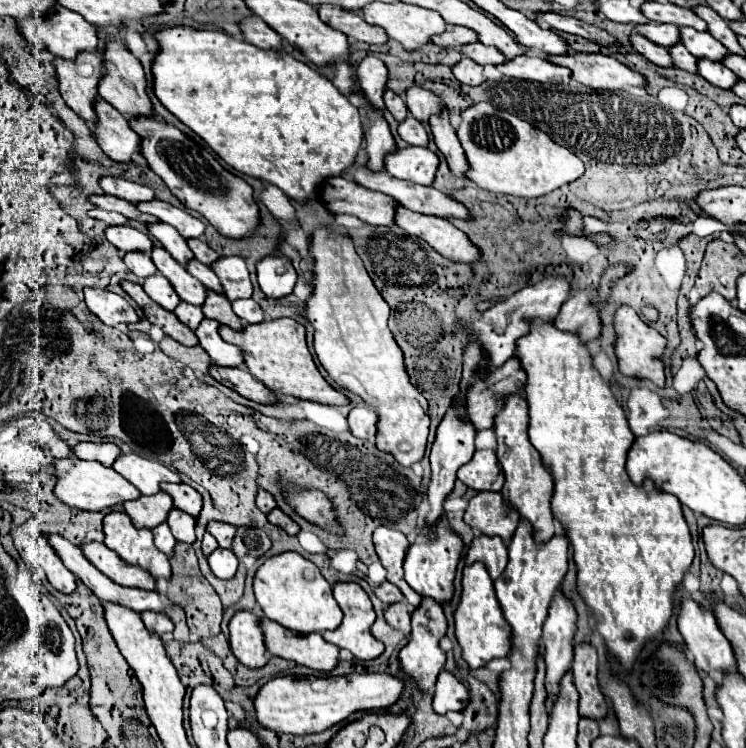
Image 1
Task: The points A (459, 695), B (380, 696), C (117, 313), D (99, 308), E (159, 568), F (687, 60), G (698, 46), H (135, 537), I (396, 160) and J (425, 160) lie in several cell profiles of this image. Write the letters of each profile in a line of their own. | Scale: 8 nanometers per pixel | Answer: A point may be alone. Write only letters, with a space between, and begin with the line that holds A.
A
B
C D
E H
F
G
I J

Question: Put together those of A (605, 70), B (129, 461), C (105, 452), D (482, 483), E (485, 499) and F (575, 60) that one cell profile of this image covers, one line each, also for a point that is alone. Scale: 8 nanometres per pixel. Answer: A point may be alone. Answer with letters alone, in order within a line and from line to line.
A F
B
C
D
E

